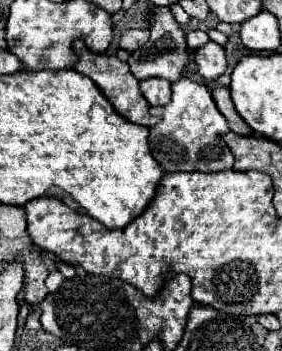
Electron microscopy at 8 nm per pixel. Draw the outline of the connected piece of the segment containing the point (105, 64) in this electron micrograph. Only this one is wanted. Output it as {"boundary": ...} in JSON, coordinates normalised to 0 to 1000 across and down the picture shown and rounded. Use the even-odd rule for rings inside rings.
{"boundary":[[[270,111],[262,117],[262,151],[277,157],[277,179],[270,179],[270,202],[284,202],[291,214],[319,219],[348,254],[369,265],[369,276],[404,299],[404,311],[447,333],[454,345],[468,350],[489,350],[489,356],[518,356],[518,362],[539,362],[560,350],[560,333],[539,333],[525,322],[532,299],[525,288],[511,282],[511,271],[496,265],[496,248],[489,248],[489,225],[461,208],[461,191],[454,179],[426,174],[411,157],[376,157],[376,151],[333,151],[333,145],[312,145],[312,134],[298,128],[291,111]]]}

